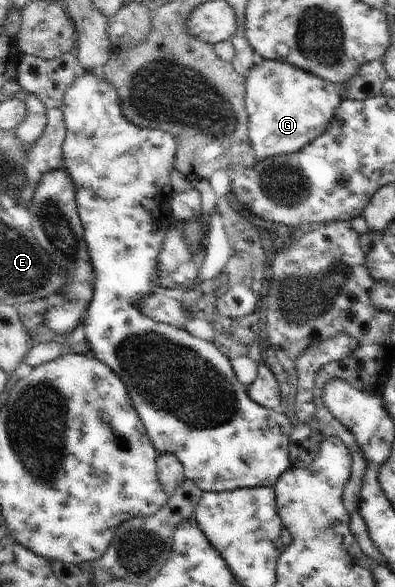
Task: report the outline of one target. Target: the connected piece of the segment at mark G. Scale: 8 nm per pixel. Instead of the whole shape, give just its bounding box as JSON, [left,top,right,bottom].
[245,58,343,163]

